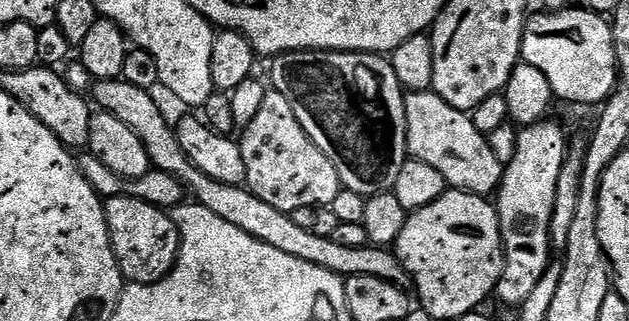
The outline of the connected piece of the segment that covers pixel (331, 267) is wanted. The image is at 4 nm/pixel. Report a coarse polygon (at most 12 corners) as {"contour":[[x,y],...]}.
{"contour":[[94,81],[151,166],[256,239],[339,277],[411,284],[397,252],[312,235],[249,188],[214,181],[178,142],[149,89]]}

